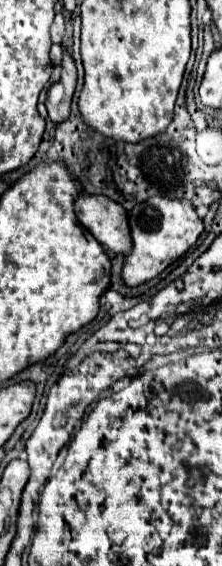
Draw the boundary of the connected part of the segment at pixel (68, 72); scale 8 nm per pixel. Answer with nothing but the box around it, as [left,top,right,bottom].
[47,49,77,123]

